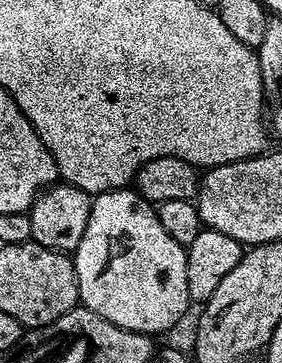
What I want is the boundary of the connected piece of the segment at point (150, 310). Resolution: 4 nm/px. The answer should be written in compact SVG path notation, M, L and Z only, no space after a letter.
M134 187L114 188L111 192L100 192L91 201L89 226L77 250L73 253L79 304L101 314L113 326L121 326L134 332L167 332L187 312L192 303L187 281L187 250L161 226L156 205L146 200Z

